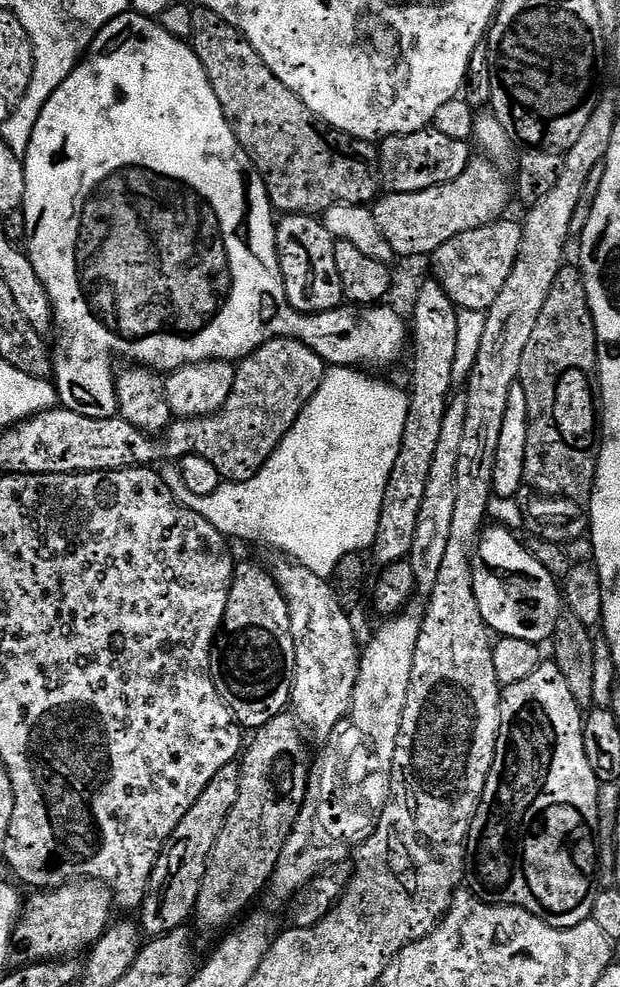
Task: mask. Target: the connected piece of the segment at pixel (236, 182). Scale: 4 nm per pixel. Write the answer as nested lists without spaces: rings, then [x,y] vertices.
[[[129,10],[123,12],[120,16],[112,17],[112,21],[104,25],[102,31],[96,33],[96,37],[92,39],[86,55],[77,63],[71,72],[67,73],[67,75],[53,87],[50,98],[40,107],[40,111],[37,112],[36,125],[34,126],[32,137],[30,138],[30,142],[22,159],[24,162],[24,202],[22,205],[22,217],[24,216],[24,232],[28,235],[26,251],[30,262],[34,266],[34,274],[38,274],[38,278],[44,284],[44,288],[48,291],[48,296],[52,300],[54,320],[57,325],[70,326],[73,332],[85,331],[87,324],[84,323],[91,318],[93,308],[93,310],[96,311],[97,318],[104,323],[101,325],[115,326],[118,329],[119,335],[124,338],[127,338],[127,336],[150,338],[146,336],[152,336],[155,332],[197,334],[209,325],[214,324],[220,316],[244,316],[248,314],[252,317],[252,313],[255,313],[270,317],[276,307],[290,300],[290,293],[284,289],[282,274],[274,267],[276,264],[276,224],[274,223],[274,216],[272,220],[272,206],[268,202],[269,185],[263,176],[254,171],[252,159],[246,154],[246,150],[240,145],[236,135],[232,133],[232,127],[228,124],[228,119],[224,116],[222,106],[218,102],[218,94],[214,94],[214,90],[210,86],[210,78],[206,78],[206,70],[202,66],[202,62],[197,58],[196,51],[192,49],[191,43],[179,40],[177,36],[170,34],[153,19],[153,17],[144,16],[141,12],[135,10]]]

